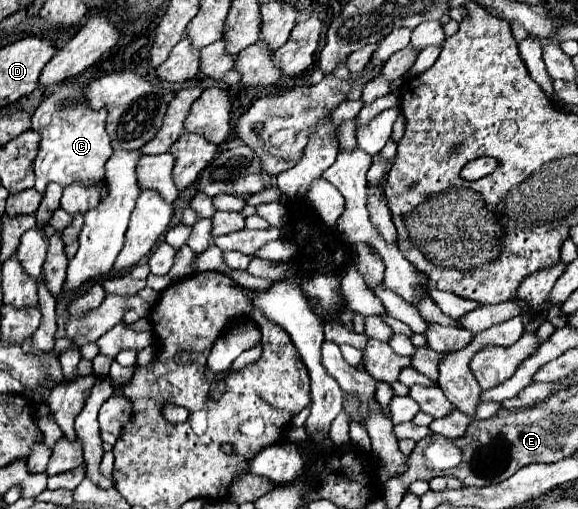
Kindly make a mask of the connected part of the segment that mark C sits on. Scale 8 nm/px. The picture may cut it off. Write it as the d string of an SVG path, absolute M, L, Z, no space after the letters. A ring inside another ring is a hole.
M66 79L60 83L52 95L48 95L32 115L32 129L42 133L38 157L34 161L36 185L34 189L44 193L46 185L56 181L58 185L66 187L74 181L82 185L92 185L102 181L104 177L104 163L110 155L110 137L106 133L106 117L108 111L102 107L94 111L88 101L84 99L84 87L76 79Z

